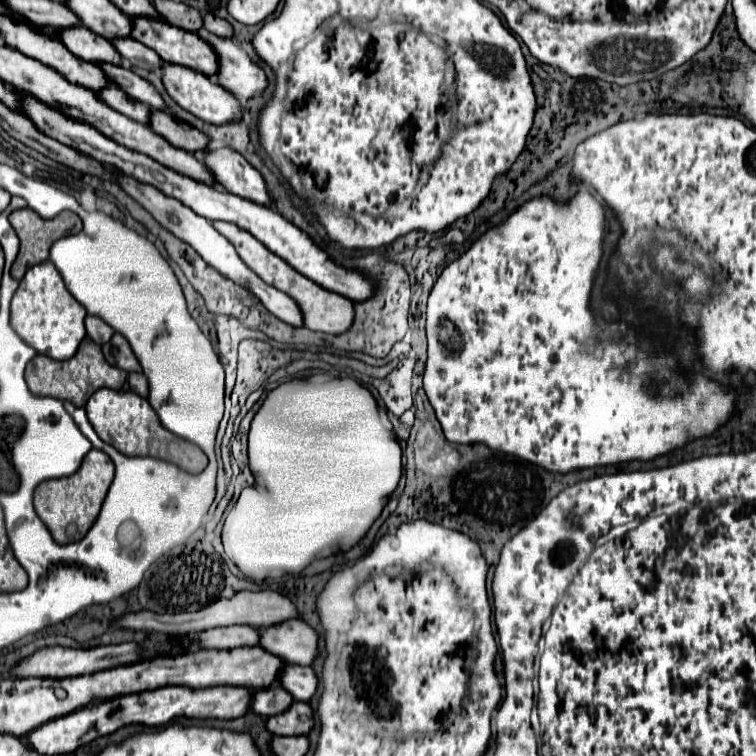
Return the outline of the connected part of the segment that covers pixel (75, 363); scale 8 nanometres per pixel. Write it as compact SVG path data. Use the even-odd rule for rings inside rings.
M89 337L83 339L75 357L71 357L67 361L55 361L55 359L49 359L47 355L35 355L29 361L27 371L25 371L25 381L27 381L27 387L33 395L57 397L57 399L63 399L63 401L71 401L77 407L85 407L87 399L101 387L121 389L125 379L127 379L127 373L117 369L117 367L111 367L103 359L101 347L97 343L93 343Z

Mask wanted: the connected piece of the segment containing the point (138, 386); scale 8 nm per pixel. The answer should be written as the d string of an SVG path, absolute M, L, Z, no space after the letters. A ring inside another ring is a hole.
M129 373L129 385L131 385L131 391L135 391L139 397L149 395L149 383L143 373Z

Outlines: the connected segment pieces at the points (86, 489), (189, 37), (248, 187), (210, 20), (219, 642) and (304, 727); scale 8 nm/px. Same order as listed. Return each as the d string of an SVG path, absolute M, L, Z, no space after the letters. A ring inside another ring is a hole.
M91 449L87 457L83 459L77 473L73 473L71 477L63 477L63 479L43 481L35 489L35 511L41 517L41 521L47 525L47 529L51 531L57 543L61 545L75 543L87 535L87 531L91 529L91 525L95 523L101 511L103 499L113 481L113 473L115 473L113 461L103 451Z
M139 17L139 19L135 19L131 37L137 39L137 41L141 41L143 45L147 45L149 49L153 49L167 63L185 65L185 67L189 67L193 71L199 71L199 73L207 75L207 77L215 75L215 71L217 71L217 55L215 55L215 51L211 51L211 45L205 39L199 39L199 35L195 35L191 31L173 27L173 25L165 23L165 21Z
M217 149L205 151L203 161L207 169L215 175L217 183L225 187L229 193L249 199L259 205L273 205L271 193L263 175L237 151L233 149Z
M203 13L203 19L205 19L205 29L215 33L215 35L221 35L221 37L227 37L227 39L233 39L233 27L229 21L221 19L221 17L215 17L211 13Z
M231 625L197 633L199 649L233 649L245 645L259 645L259 639L259 629L249 625Z
M295 701L283 715L275 715L267 721L267 729L273 735L307 735L313 725L311 705L299 701Z

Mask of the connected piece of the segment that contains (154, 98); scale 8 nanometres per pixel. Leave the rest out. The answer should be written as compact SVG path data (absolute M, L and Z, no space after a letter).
M99 63L99 67L107 73L109 81L113 81L117 87L121 87L129 97L145 103L151 109L161 109L161 111L167 109L163 97L157 93L157 89L149 81L135 75L131 69L115 67L115 65L109 65L109 63Z

